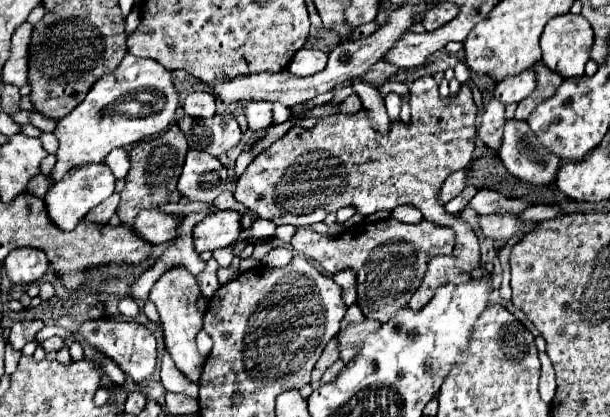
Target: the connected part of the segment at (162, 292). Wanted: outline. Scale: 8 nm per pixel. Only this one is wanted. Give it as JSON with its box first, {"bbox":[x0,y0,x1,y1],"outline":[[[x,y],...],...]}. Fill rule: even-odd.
{"bbox":[150,266,204,382],"outline":[[[184,266],[170,268],[164,276],[160,276],[160,280],[154,284],[154,288],[150,292],[150,300],[156,304],[160,322],[164,328],[166,350],[174,358],[178,370],[182,370],[188,376],[188,380],[192,380],[192,382],[200,380],[202,364],[204,364],[204,358],[198,354],[196,344],[194,344],[196,334],[202,330],[202,312],[196,306],[196,300],[200,296],[202,296],[200,284],[198,284],[196,276],[192,272],[188,272]]]}

